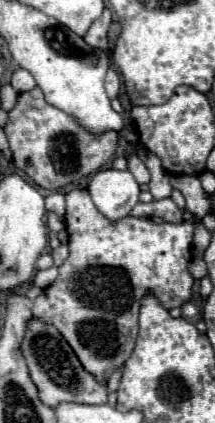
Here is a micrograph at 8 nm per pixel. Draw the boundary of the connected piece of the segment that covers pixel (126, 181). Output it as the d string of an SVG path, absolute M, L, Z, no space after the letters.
M101 170L97 172L89 186L87 192L95 206L99 208L101 214L105 214L109 220L119 220L125 218L131 208L139 202L139 184L133 178L129 170Z

